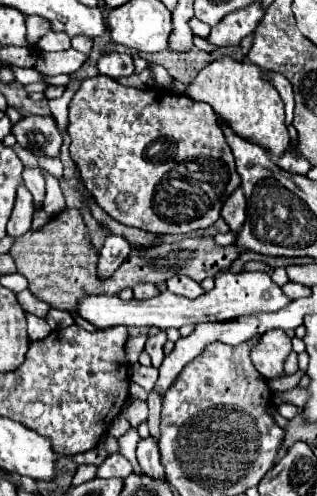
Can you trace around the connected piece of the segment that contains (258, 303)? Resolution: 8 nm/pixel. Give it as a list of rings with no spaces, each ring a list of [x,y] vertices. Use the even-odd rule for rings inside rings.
[[[218,271],[214,277],[216,285],[212,291],[196,297],[196,299],[186,299],[178,295],[168,295],[168,291],[146,299],[128,299],[122,301],[120,297],[106,297],[106,295],[92,295],[86,297],[78,303],[76,313],[90,321],[98,329],[106,329],[112,325],[126,325],[126,327],[182,327],[182,325],[198,325],[198,323],[208,323],[208,321],[228,321],[234,317],[242,317],[246,313],[274,313],[282,309],[290,299],[282,293],[278,285],[270,279],[268,273],[230,273],[230,271]]]

